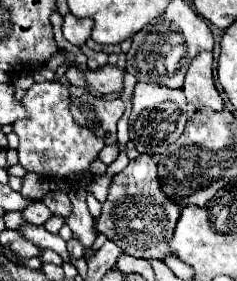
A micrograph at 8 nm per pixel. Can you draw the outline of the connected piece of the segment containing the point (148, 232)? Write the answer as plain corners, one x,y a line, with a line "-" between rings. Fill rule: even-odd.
138,155
126,165
124,171
114,175
108,187
108,199
102,205
102,215
98,219
98,231
110,241
116,241
126,255
140,259
164,259
174,255
168,249
176,221
180,217
180,207
164,197
156,173
156,161
150,155

